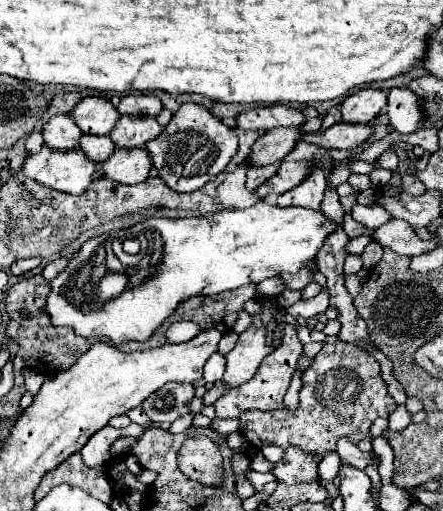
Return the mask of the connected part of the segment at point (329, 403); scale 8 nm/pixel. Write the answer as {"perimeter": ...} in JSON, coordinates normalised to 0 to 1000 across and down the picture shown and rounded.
{"perimeter":[[[754,669],[731,673],[713,693],[709,712],[686,728],[673,802],[655,806],[641,798],[614,806],[551,806],[542,814],[542,845],[573,877],[668,873],[682,885],[731,896],[736,885],[758,881],[758,865],[772,853],[799,869],[826,857],[835,830],[849,818],[880,814],[880,791],[885,802],[894,802],[894,787],[880,783],[871,748],[858,736],[858,712],[804,673]]]}

